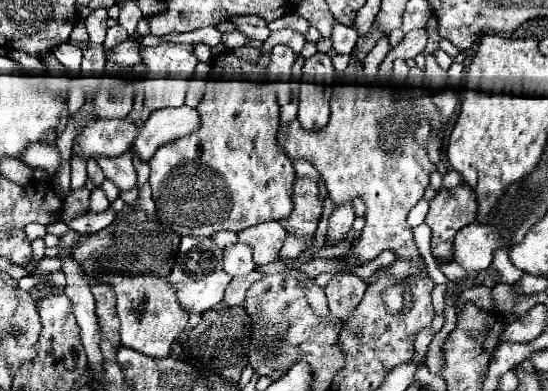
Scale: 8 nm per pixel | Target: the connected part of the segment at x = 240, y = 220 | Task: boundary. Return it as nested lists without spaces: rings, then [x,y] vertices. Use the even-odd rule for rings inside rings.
[[[207,80],[203,100],[195,108],[201,126],[179,140],[157,148],[149,160],[153,202],[165,226],[181,236],[211,236],[219,230],[243,228],[287,218],[295,170],[277,146],[279,104],[267,82]]]

